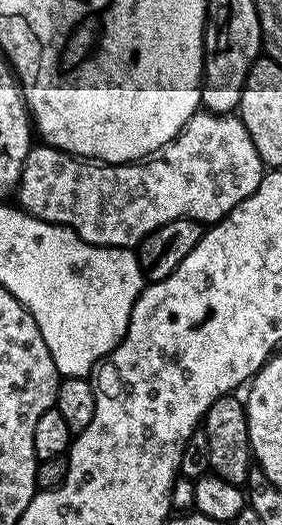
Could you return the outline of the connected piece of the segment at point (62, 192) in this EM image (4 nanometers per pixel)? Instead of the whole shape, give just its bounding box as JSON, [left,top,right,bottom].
[17,111,265,249]

